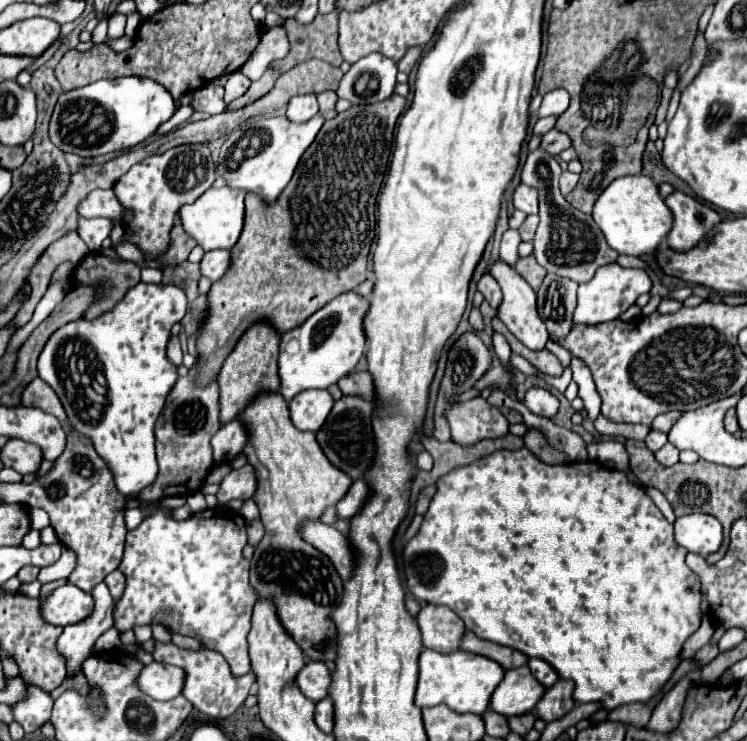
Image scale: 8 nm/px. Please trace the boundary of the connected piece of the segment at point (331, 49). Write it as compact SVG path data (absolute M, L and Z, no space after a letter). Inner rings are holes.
M317 14L309 26L293 26L293 18L287 20L287 36L291 42L291 52L287 60L277 62L281 72L291 70L295 64L319 58L333 66L341 66L343 56L337 48L337 14Z

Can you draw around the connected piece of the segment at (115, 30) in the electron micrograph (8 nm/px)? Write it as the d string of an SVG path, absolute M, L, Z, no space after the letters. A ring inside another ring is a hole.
M113 14L109 18L109 40L115 40L115 38L121 38L123 36L123 28L125 28L125 16L123 14Z

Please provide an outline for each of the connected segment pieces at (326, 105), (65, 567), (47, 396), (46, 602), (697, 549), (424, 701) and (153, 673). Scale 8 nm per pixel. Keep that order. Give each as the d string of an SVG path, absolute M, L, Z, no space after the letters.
M325 90L325 92L321 92L317 98L319 98L319 108L321 108L323 112L331 112L333 106L335 106L335 102L337 102L335 90Z
M63 546L63 554L61 554L61 558L59 558L53 566L41 568L37 580L39 580L41 584L45 584L45 582L59 580L59 578L67 578L67 576L73 572L73 568L75 568L75 560L77 560L75 554L73 554L69 548Z
M35 378L23 392L23 404L25 406L37 406L41 410L45 410L47 414L53 414L61 426L67 428L67 416L65 416L65 410L59 402L59 398L55 396L53 388L47 386L41 378Z
M73 584L55 588L47 598L41 600L41 618L53 626L67 626L81 622L93 612L93 598Z
M687 514L675 520L675 540L699 556L717 552L723 542L721 522L709 514Z
M423 648L419 656L419 684L415 692L415 704L419 708L447 704L455 712L483 714L501 678L503 678L501 666L489 662L489 658L481 658L477 654L469 654L463 650L451 654L439 654L435 650Z
M151 662L143 666L137 676L137 686L141 692L155 700L169 700L181 694L181 686L185 682L185 672L177 666L165 666L159 662Z

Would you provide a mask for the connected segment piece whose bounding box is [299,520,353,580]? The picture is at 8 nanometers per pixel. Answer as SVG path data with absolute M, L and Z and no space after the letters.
M315 520L301 522L299 528L301 528L301 538L319 552L323 552L335 566L337 574L343 580L347 580L349 574L353 572L353 550L347 542L347 536L335 530L333 526Z

